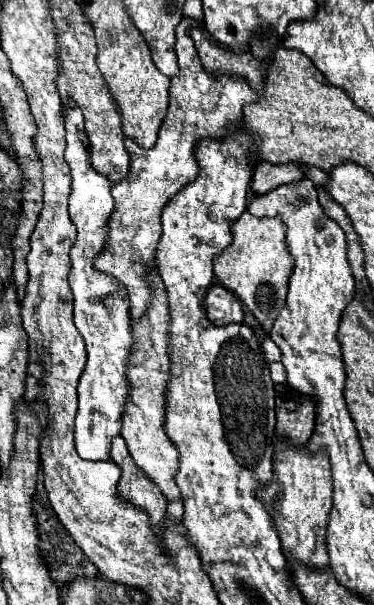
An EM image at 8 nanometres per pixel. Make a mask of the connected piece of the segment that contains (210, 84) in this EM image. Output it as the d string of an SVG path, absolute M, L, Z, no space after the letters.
M184 17L176 27L174 53L178 59L180 75L170 83L170 105L162 121L158 141L152 149L140 149L132 139L126 139L124 147L130 155L130 171L120 183L114 183L114 211L108 219L108 239L104 251L96 257L96 269L116 277L128 291L130 313L138 319L150 305L150 289L144 281L148 269L156 271L154 255L160 241L160 215L164 205L198 175L198 163L194 157L194 145L202 137L224 137L232 131L234 123L242 119L242 107L258 101L258 93L244 77L214 75L204 69L198 59L198 51L190 37L190 29L200 23Z

